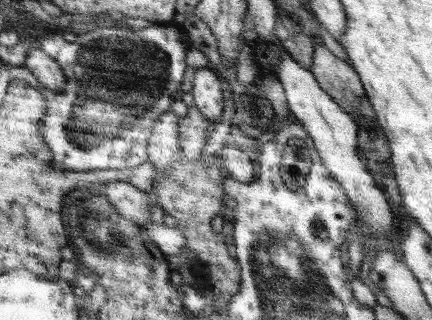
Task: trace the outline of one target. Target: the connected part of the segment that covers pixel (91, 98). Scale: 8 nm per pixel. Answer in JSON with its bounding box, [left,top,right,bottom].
[27,25,189,171]

